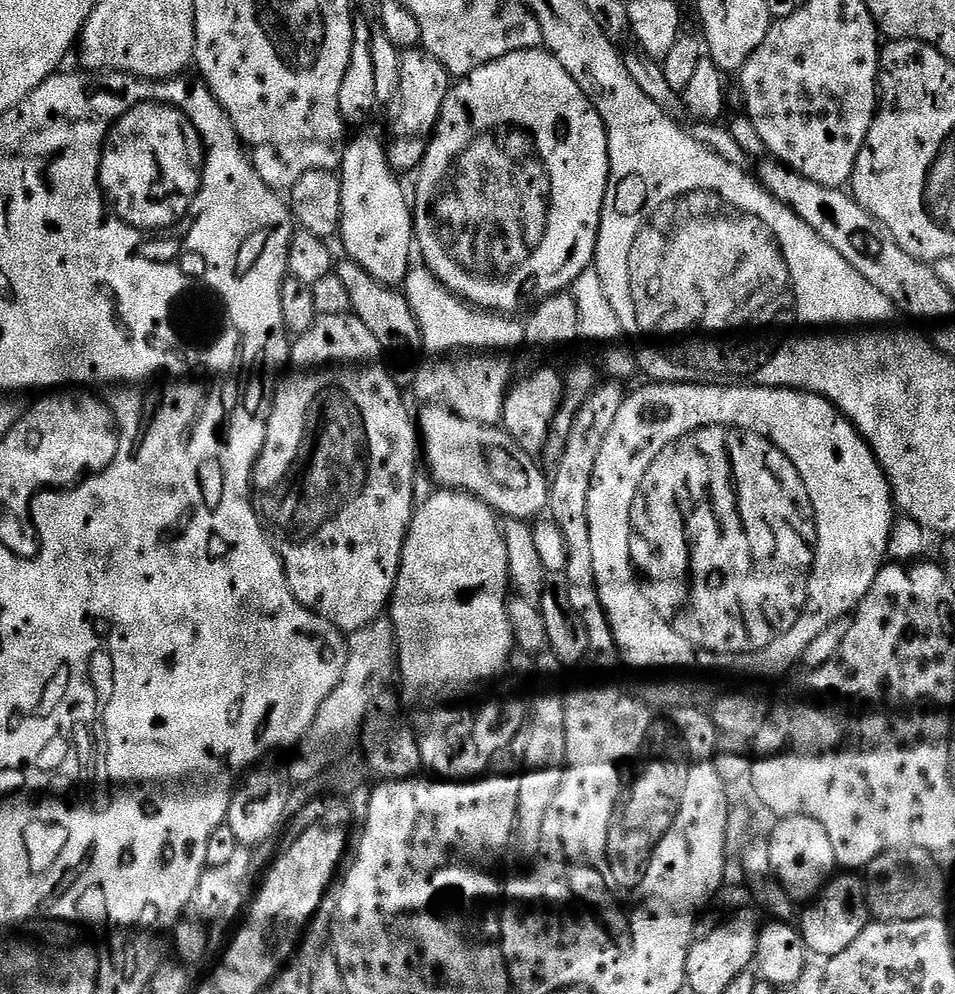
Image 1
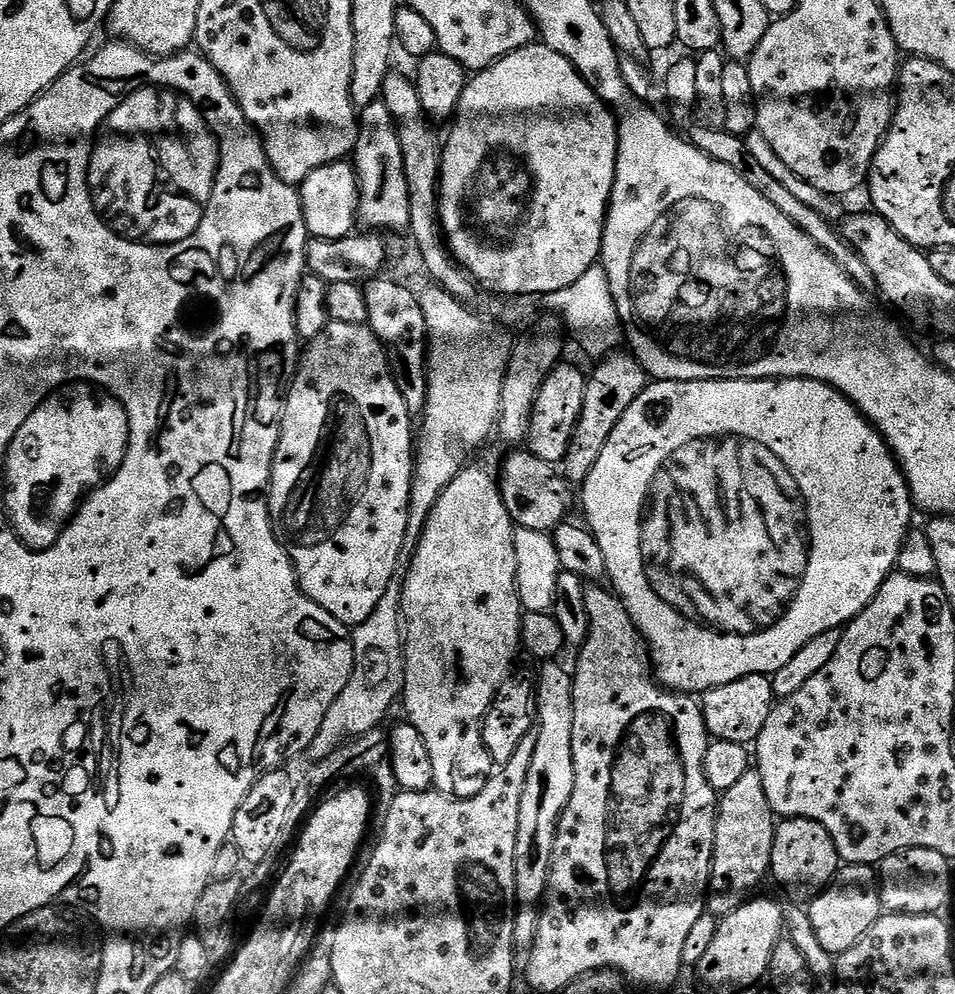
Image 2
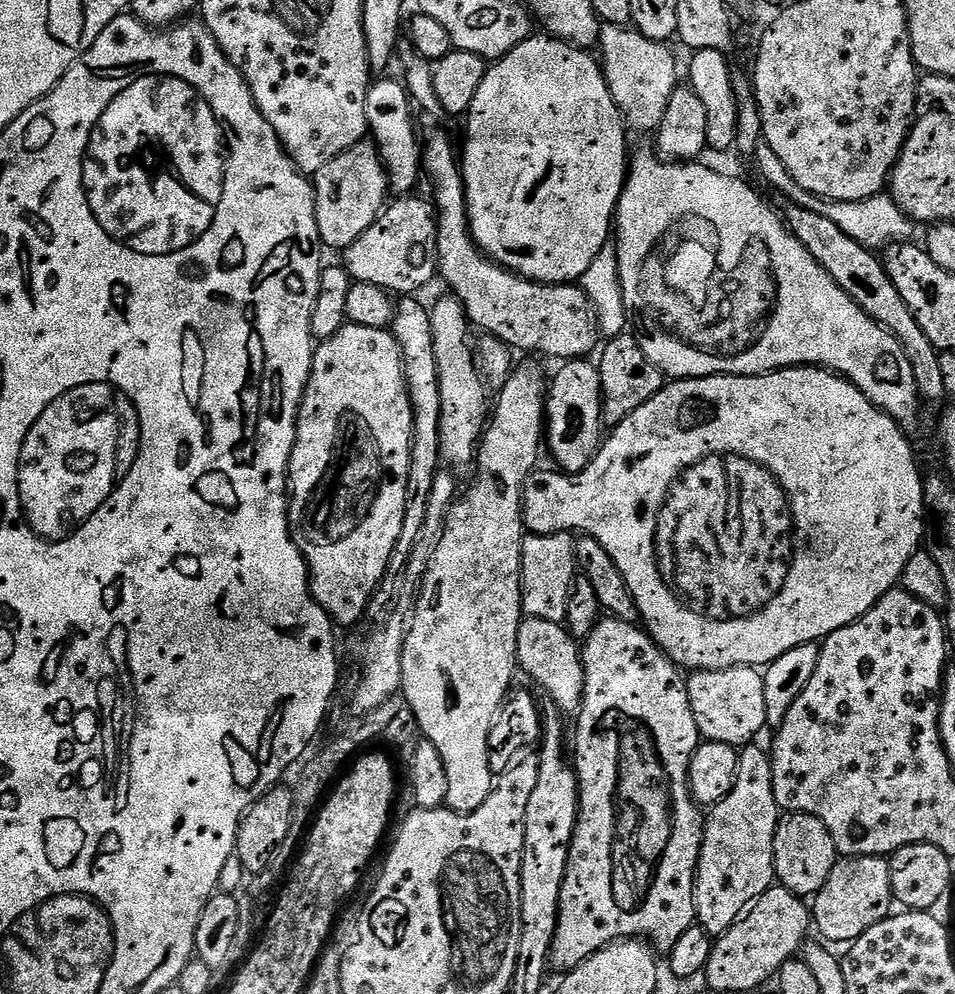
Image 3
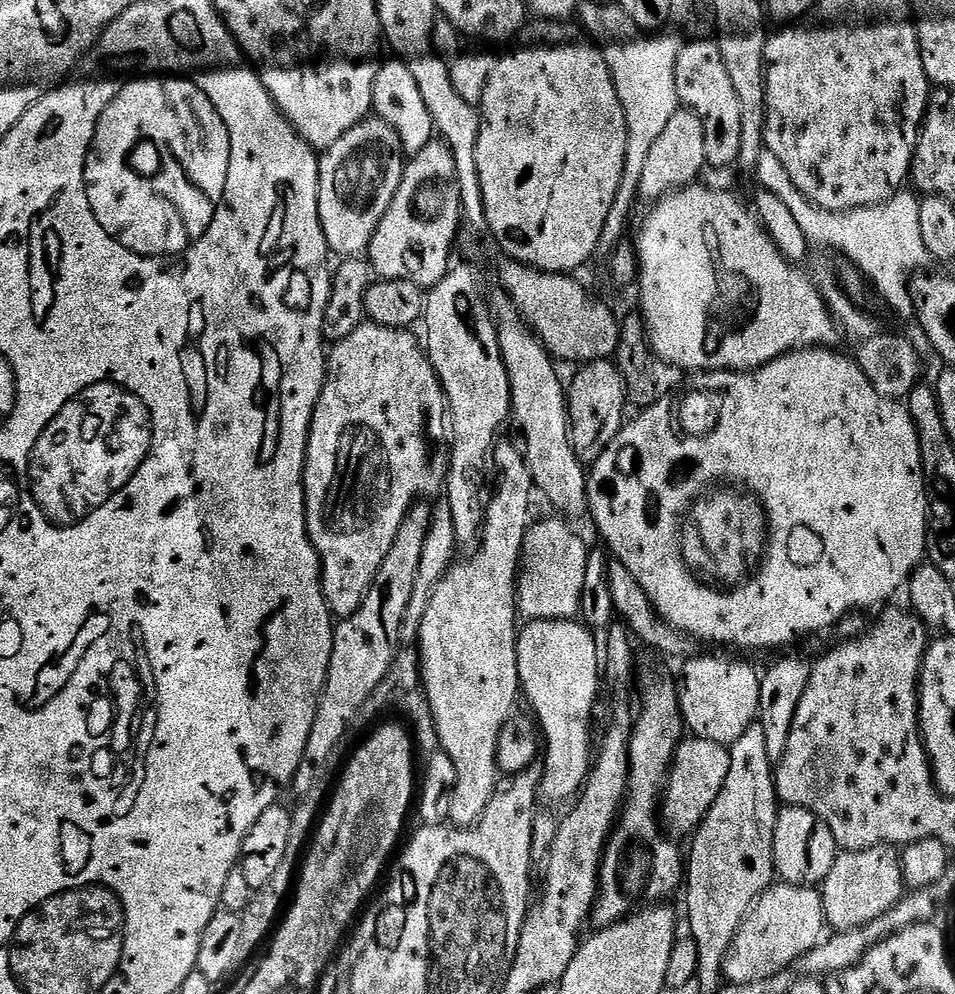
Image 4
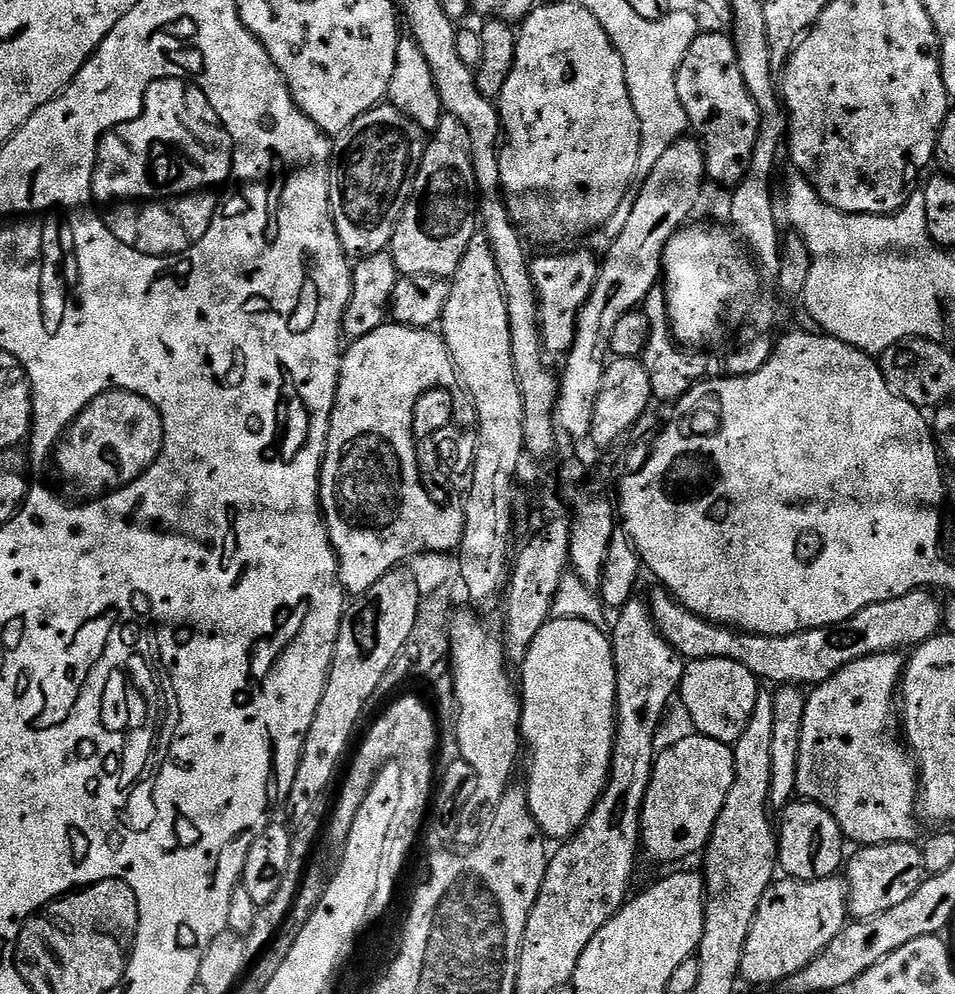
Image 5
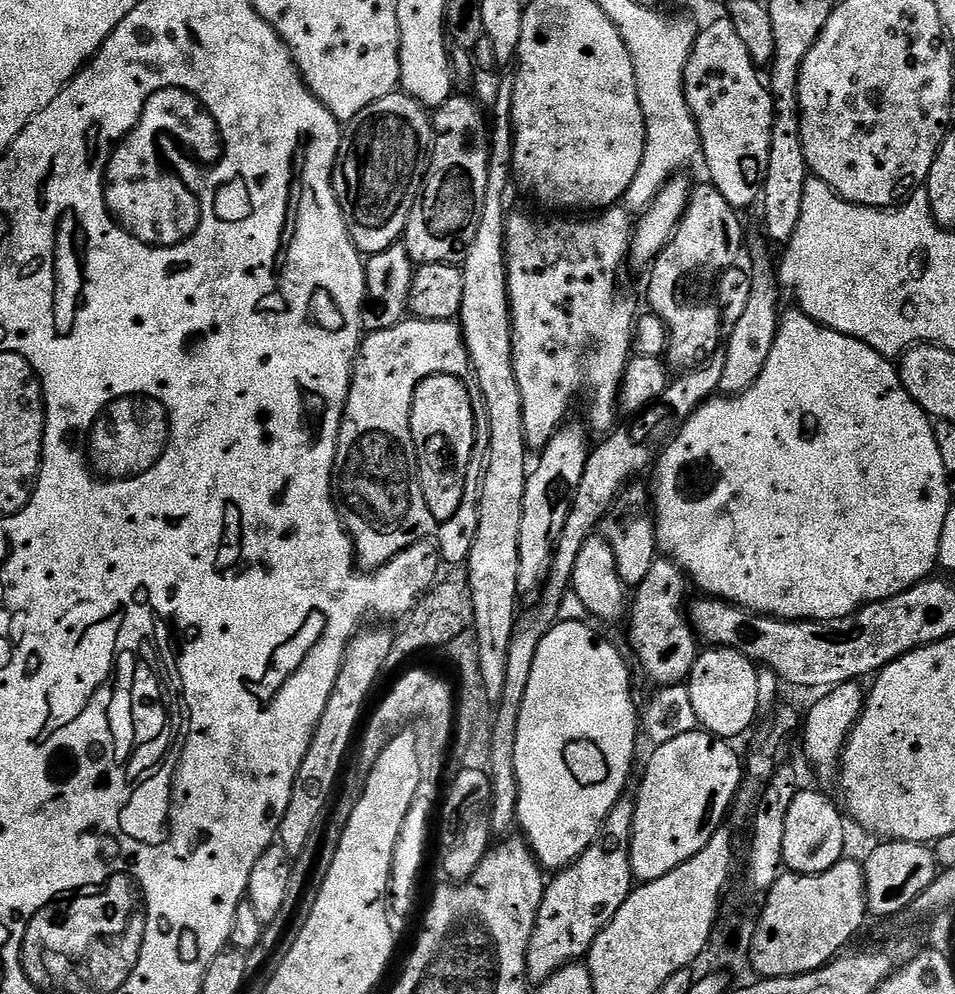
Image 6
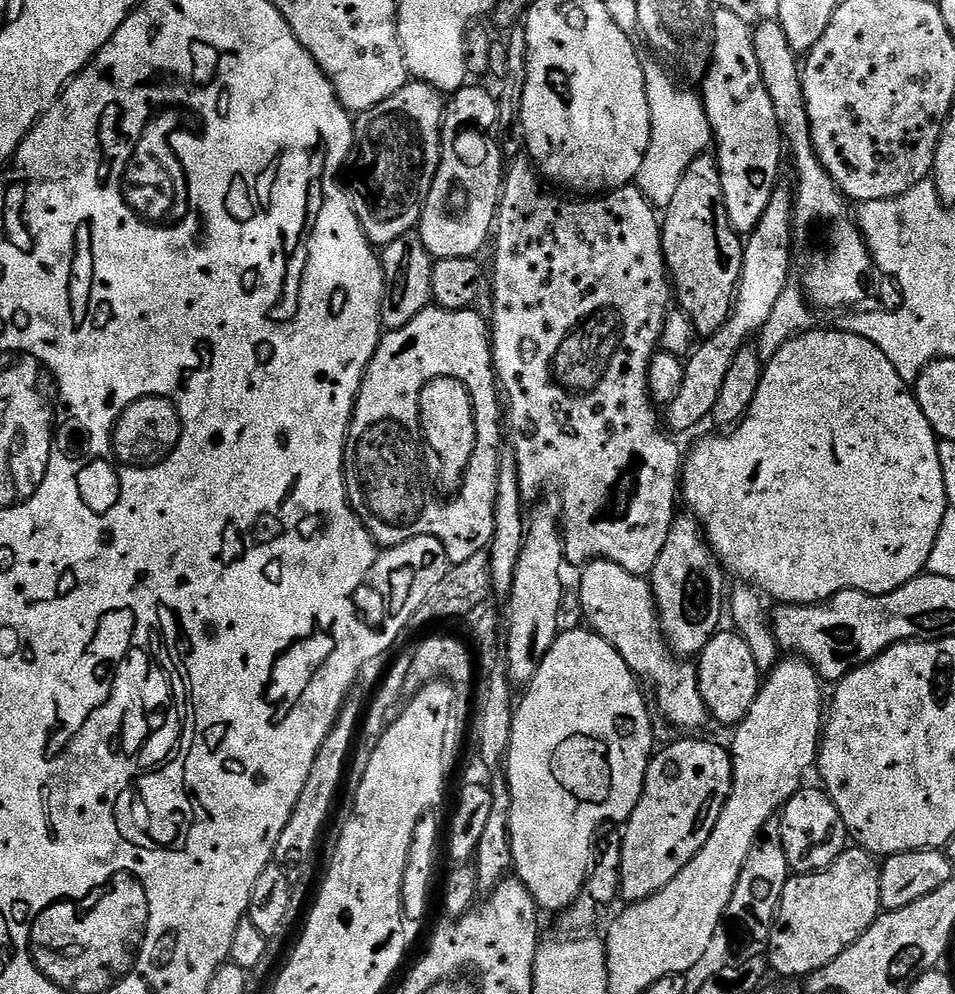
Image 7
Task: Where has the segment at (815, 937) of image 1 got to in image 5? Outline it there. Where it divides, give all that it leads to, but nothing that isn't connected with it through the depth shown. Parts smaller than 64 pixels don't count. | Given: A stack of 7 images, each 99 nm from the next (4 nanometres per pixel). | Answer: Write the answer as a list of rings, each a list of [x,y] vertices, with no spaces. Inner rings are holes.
[[[915,843],[869,844],[857,847],[855,851],[846,860],[849,917],[865,920],[899,906],[926,878],[920,848]]]

